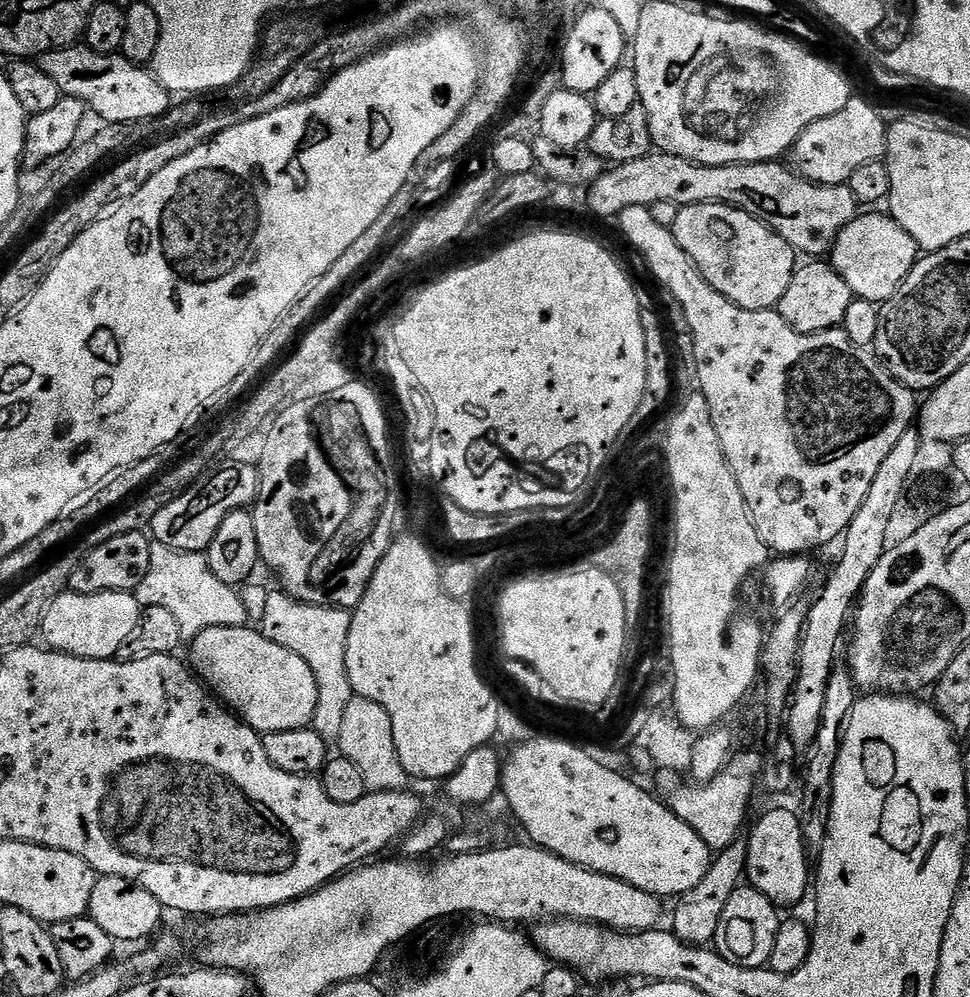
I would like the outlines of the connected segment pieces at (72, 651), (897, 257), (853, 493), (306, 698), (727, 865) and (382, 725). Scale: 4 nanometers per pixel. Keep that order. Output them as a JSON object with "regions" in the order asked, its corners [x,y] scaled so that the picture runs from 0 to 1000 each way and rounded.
{"regions":[[[[67,592],[52,604],[41,624],[44,645],[51,651],[67,654],[70,658],[84,658],[94,662],[114,662],[123,659],[126,644],[138,636],[146,611],[134,594],[106,594],[80,596]]],[[[907,211],[892,213],[895,213],[892,217],[891,214],[884,215],[876,227],[864,235],[856,254],[856,264],[861,273],[868,275],[868,281],[876,287],[881,300],[906,307],[932,286],[938,271],[944,266],[946,250],[942,239],[934,235],[919,216],[907,214]]],[[[649,207],[649,211],[645,211],[637,218],[637,225],[643,232],[644,239],[660,252],[660,257],[664,260],[665,267],[672,272],[673,279],[701,304],[701,309],[705,312],[705,321],[709,324],[706,325],[708,332],[712,333],[715,339],[715,355],[720,363],[722,380],[720,393],[728,399],[728,407],[732,407],[732,423],[736,423],[736,431],[740,431],[740,443],[744,447],[744,455],[757,475],[757,483],[761,483],[761,491],[765,491],[765,499],[769,499],[769,508],[781,532],[781,540],[786,540],[793,555],[801,559],[837,556],[840,550],[849,550],[858,545],[861,547],[876,528],[880,516],[885,516],[885,508],[889,508],[889,503],[897,492],[897,486],[905,476],[910,461],[918,456],[918,451],[922,451],[926,439],[930,439],[930,435],[934,435],[934,431],[941,428],[946,417],[946,401],[940,398],[943,397],[941,390],[924,380],[899,349],[890,349],[876,343],[869,328],[847,331],[839,335],[827,335],[820,333],[804,318],[803,312],[778,313],[762,309],[760,305],[753,303],[743,293],[736,291],[732,283],[728,283],[728,279],[718,269],[716,263],[707,255],[707,251],[699,247],[692,229],[681,227],[668,209]]],[[[225,628],[208,632],[196,643],[196,650],[199,675],[263,734],[307,732],[321,727],[324,708],[328,708],[328,684],[324,684],[320,668],[295,648],[287,648],[260,628]]],[[[760,845],[734,860],[734,868],[728,873],[728,881],[715,889],[706,899],[696,904],[697,916],[693,919],[692,934],[697,936],[703,945],[714,949],[730,949],[737,944],[740,937],[740,925],[744,925],[744,913],[753,905],[753,897],[764,890],[771,869],[771,853],[766,846]]],[[[367,698],[357,708],[357,716],[353,720],[353,736],[348,743],[349,757],[361,760],[365,768],[369,768],[380,794],[410,794],[422,785],[421,773],[410,760],[410,752],[406,748],[406,732],[402,724],[402,716],[390,708],[390,704],[381,704],[377,700]]]]}

